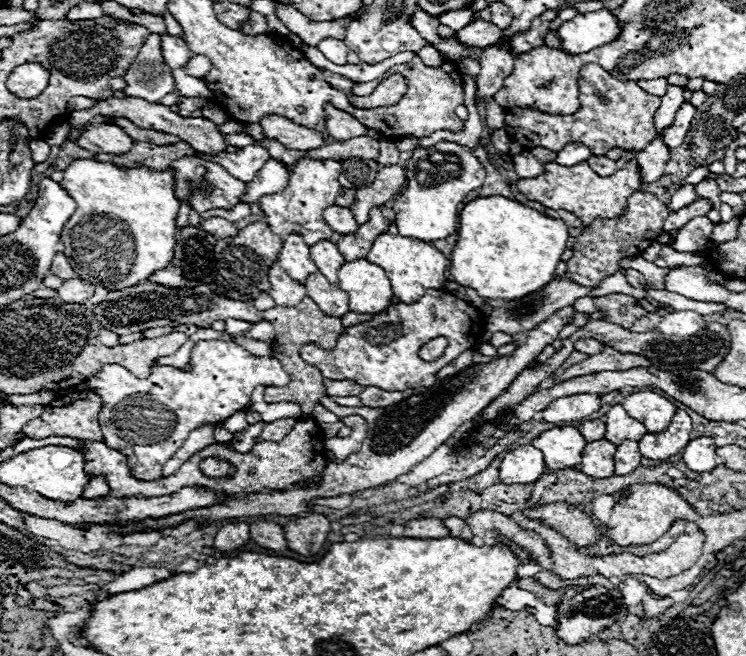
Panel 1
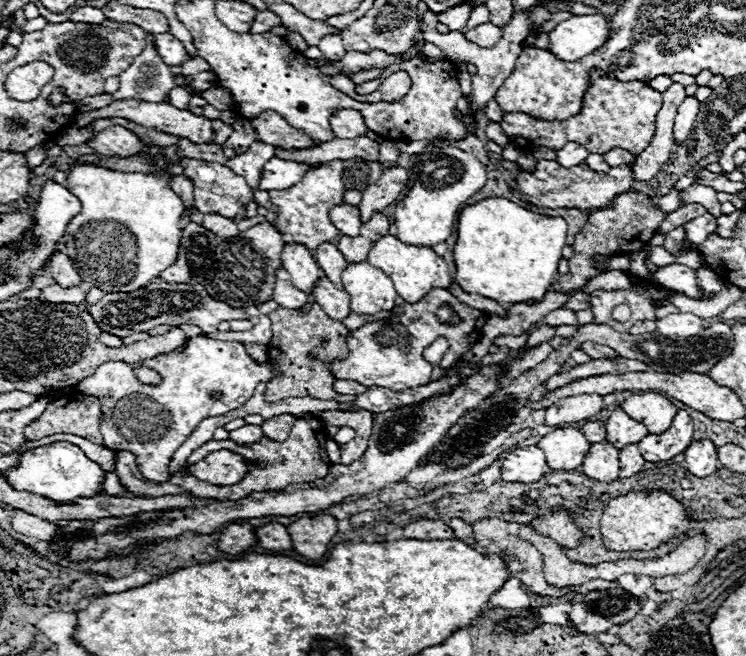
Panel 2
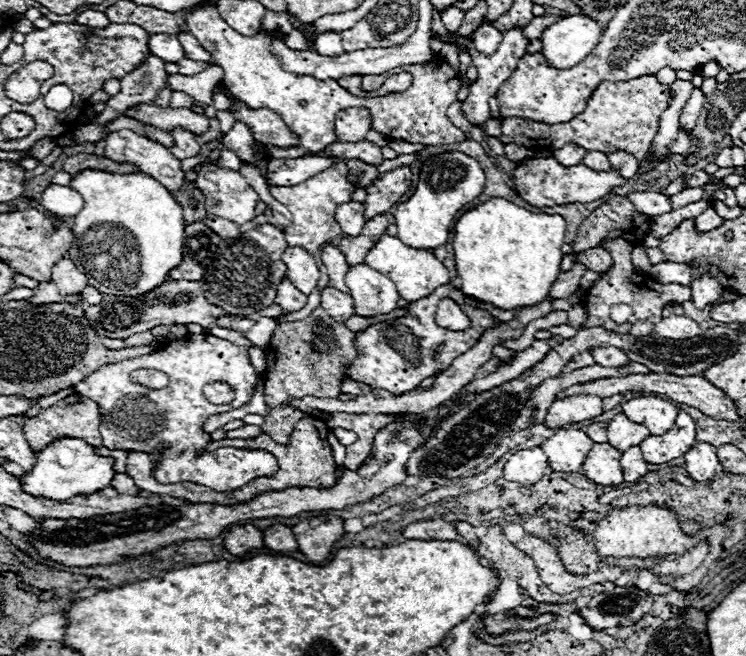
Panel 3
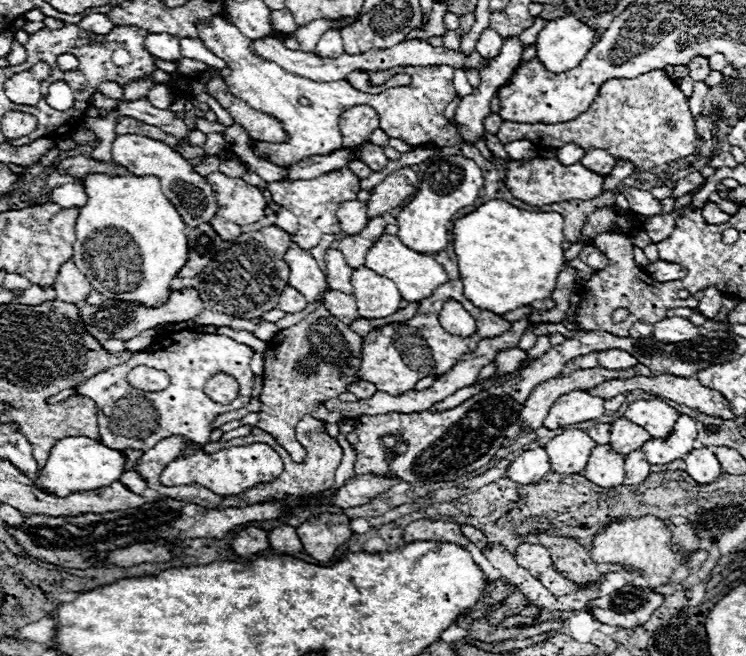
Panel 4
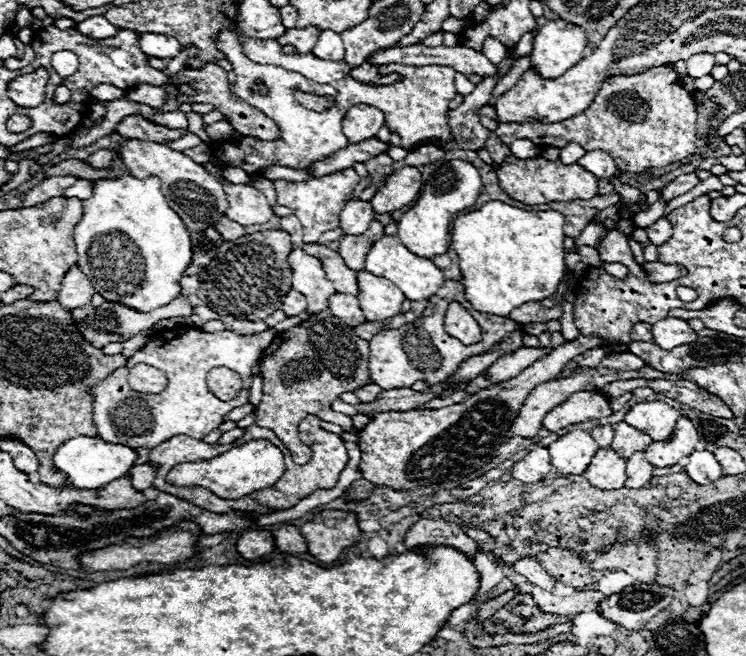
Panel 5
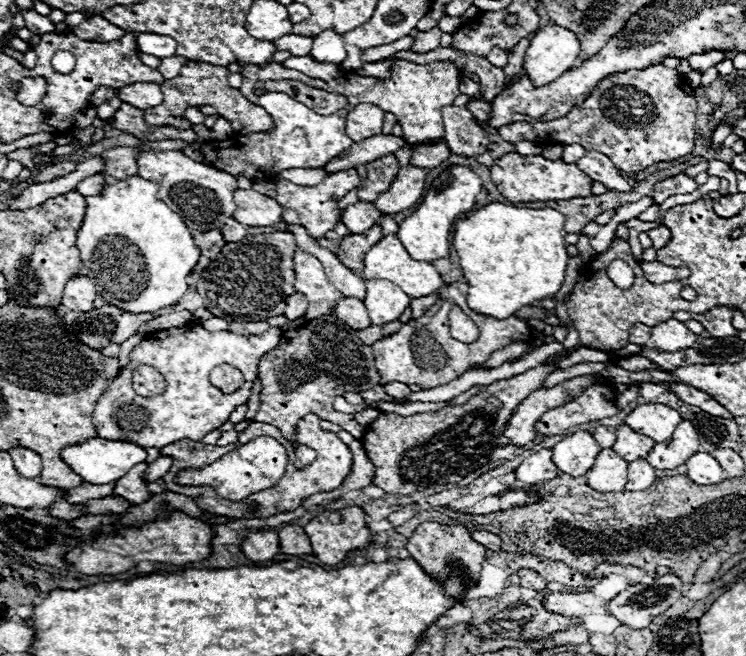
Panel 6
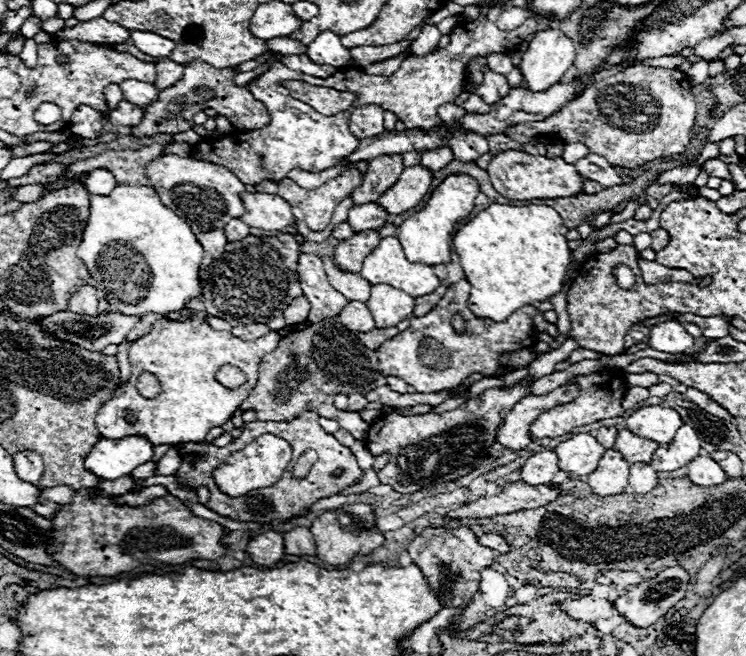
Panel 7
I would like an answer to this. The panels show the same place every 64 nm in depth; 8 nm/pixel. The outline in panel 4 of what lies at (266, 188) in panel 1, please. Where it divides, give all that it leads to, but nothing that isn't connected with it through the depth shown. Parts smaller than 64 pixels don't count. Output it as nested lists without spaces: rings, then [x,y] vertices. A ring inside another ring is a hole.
[[[336,150],[328,156],[310,156],[310,158],[304,158],[300,162],[294,162],[292,166],[286,168],[286,174],[288,174],[288,180],[294,182],[294,180],[310,180],[310,178],[316,178],[320,174],[326,174],[326,172],[332,172],[336,168],[342,168],[342,166],[348,166],[350,160],[354,160],[356,156],[350,154],[350,150]]]

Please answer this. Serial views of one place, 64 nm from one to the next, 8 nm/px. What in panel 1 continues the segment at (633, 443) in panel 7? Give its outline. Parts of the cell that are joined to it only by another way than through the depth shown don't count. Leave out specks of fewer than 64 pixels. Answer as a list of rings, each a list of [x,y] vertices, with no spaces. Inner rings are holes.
[[[622,404],[612,406],[610,412],[604,414],[604,424],[606,424],[604,438],[616,446],[624,440],[636,440],[638,442],[640,436],[644,436],[644,432],[646,432],[644,424],[632,416],[628,416],[628,412],[622,408]]]

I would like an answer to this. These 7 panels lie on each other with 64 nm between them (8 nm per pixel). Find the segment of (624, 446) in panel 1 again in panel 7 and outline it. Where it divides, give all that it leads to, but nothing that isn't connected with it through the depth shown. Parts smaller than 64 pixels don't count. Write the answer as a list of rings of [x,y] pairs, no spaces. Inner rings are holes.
[[[636,462],[630,466],[630,480],[628,480],[628,494],[646,494],[652,492],[658,484],[656,470],[646,462]]]

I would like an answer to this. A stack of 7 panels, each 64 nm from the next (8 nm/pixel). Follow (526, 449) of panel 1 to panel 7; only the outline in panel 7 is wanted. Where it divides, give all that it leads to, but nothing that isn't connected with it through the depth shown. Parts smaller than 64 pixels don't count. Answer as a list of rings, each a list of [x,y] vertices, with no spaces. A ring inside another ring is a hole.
[[[552,450],[536,452],[520,468],[520,480],[524,480],[530,486],[540,486],[540,484],[548,486],[548,484],[552,484],[552,478],[558,470],[560,470],[558,456]]]

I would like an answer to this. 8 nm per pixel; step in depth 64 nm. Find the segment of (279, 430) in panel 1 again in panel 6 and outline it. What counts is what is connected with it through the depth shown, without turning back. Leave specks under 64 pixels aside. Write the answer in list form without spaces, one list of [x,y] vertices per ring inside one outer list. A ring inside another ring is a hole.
[[[324,314],[320,318],[308,320],[304,326],[294,328],[294,330],[286,330],[280,336],[278,346],[268,352],[262,360],[260,360],[260,370],[258,370],[258,378],[262,382],[262,404],[260,410],[256,414],[256,422],[266,422],[276,426],[282,436],[290,442],[296,440],[296,424],[306,416],[306,414],[318,414],[322,420],[330,420],[330,422],[338,422],[342,426],[342,430],[348,430],[356,440],[360,440],[366,432],[364,426],[360,426],[352,414],[342,414],[336,412],[332,408],[332,400],[336,396],[342,396],[344,392],[362,392],[364,388],[372,388],[378,384],[378,372],[374,368],[374,352],[370,346],[366,346],[358,336],[356,330],[348,328],[342,320],[338,320],[332,314]],[[302,444],[296,446],[296,462],[294,462],[296,468],[304,468],[304,466],[308,466],[314,458],[316,458],[316,452],[314,452],[312,448],[302,446]]]

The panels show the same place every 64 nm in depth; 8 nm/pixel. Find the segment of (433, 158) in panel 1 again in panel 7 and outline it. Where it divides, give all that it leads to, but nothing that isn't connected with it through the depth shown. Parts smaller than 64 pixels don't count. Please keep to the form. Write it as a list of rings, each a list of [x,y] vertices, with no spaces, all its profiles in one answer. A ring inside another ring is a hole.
[[[450,174],[446,176],[430,194],[428,202],[420,212],[404,220],[398,228],[398,240],[408,252],[408,260],[422,264],[446,264],[450,262],[450,240],[456,224],[466,218],[474,208],[474,198],[480,192],[476,178],[468,174]]]

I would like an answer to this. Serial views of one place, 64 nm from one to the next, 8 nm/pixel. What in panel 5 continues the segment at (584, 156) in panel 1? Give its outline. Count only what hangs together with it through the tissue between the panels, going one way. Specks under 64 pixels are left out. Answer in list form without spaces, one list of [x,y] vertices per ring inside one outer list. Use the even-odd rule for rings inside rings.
[[[568,144],[566,148],[562,148],[560,150],[560,162],[562,164],[574,164],[574,162],[578,162],[578,158],[582,158],[586,152],[578,146],[578,144]]]

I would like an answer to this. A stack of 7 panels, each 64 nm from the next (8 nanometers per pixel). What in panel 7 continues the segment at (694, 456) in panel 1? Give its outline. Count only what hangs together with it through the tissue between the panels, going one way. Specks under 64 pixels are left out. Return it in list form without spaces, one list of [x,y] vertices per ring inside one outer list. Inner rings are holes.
[[[696,456],[688,462],[688,478],[698,486],[718,486],[728,480],[728,474],[710,456]]]

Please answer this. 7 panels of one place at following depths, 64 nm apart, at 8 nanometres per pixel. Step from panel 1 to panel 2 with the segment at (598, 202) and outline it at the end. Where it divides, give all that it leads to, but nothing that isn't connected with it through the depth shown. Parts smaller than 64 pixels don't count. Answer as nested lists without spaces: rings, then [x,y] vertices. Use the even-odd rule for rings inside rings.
[[[540,160],[532,174],[518,174],[516,178],[518,192],[530,204],[540,208],[578,208],[596,212],[612,204],[612,200],[620,194],[626,194],[634,184],[634,172],[630,164],[622,164],[612,168],[608,174],[600,174],[590,170],[586,164],[578,164],[576,168],[564,168],[556,160]]]

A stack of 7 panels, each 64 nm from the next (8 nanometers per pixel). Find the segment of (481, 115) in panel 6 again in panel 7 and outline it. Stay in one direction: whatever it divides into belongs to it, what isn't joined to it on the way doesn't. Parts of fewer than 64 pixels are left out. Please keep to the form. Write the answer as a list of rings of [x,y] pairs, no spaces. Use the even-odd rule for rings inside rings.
[[[470,94],[470,98],[462,104],[462,108],[470,114],[486,114],[490,110],[490,106],[484,100],[480,100],[476,94]]]

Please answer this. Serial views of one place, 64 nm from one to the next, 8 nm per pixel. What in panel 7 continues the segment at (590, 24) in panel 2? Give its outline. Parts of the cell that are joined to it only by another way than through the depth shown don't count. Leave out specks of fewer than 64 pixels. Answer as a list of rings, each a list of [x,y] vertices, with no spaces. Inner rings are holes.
[[[554,28],[540,30],[534,34],[532,42],[528,44],[528,50],[522,54],[520,72],[522,72],[528,88],[534,92],[540,92],[544,88],[550,88],[550,84],[560,82],[564,78],[564,74],[570,70],[570,66],[574,64],[574,58],[576,58],[576,48],[574,48],[574,42],[566,34],[562,34],[560,30],[554,30]]]

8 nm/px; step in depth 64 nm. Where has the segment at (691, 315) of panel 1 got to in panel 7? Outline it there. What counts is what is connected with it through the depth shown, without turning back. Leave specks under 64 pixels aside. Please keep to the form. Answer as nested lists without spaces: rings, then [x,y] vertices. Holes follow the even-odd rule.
[[[668,320],[650,328],[648,344],[666,354],[682,354],[694,348],[694,336],[690,336],[678,320]]]

